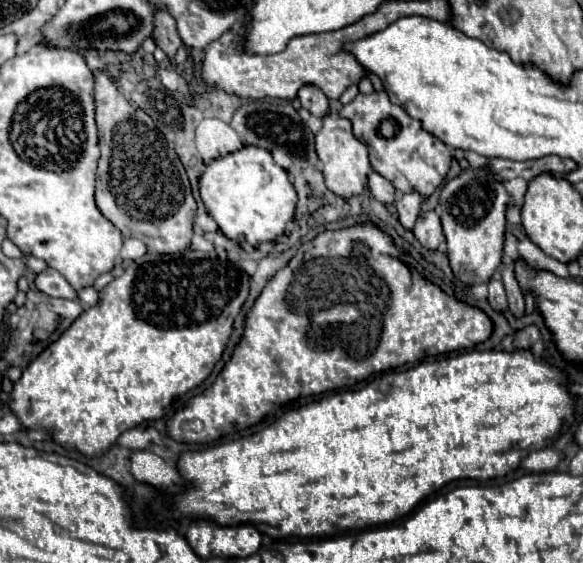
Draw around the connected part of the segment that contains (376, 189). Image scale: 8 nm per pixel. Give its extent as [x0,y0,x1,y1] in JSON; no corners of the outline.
[369,170,397,204]

